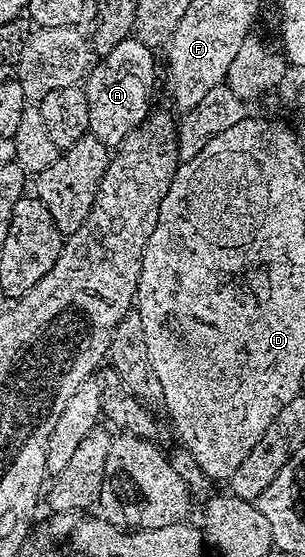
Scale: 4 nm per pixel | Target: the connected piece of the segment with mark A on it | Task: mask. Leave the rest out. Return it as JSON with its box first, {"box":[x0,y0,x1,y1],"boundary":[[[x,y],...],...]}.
{"box":[84,37,154,149],"boundary":[[[133,37],[120,41],[101,61],[89,68],[84,80],[88,97],[89,134],[101,141],[105,147],[117,149],[127,137],[151,114],[150,98],[154,95],[154,55]]]}

